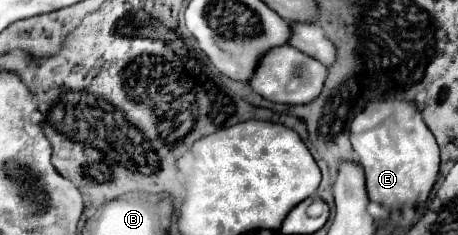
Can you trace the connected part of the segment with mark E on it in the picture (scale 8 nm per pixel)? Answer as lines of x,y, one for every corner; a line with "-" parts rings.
369,102
361,114
351,122
351,144
357,154
357,162
361,164
367,178
367,194
369,200
379,202
387,210
401,210
405,204
411,208
419,208
427,202
437,176
439,176
439,146
425,126
417,108
409,102

